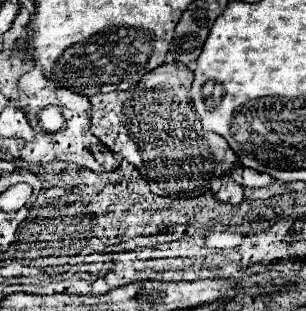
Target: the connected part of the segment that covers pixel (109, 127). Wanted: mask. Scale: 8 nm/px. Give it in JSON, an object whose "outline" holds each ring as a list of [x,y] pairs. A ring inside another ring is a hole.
{"outline":[[[178,62],[162,64],[160,68],[146,74],[138,86],[126,92],[110,92],[96,94],[90,98],[92,104],[92,132],[106,146],[120,154],[124,160],[134,164],[144,180],[150,182],[150,190],[158,196],[198,196],[210,188],[210,178],[224,176],[236,164],[236,154],[230,150],[226,140],[214,132],[202,128],[200,118],[194,112],[190,100],[190,84],[192,72]]]}

